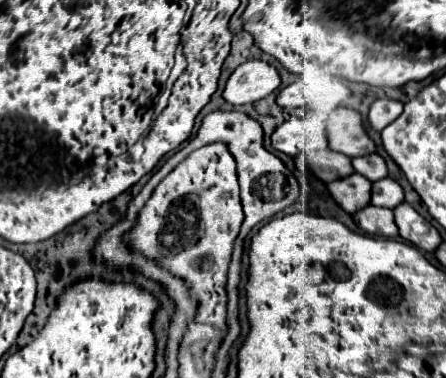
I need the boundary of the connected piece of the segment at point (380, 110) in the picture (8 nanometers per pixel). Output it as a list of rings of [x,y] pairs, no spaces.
[[[377,99],[371,105],[371,111],[369,111],[371,127],[377,129],[377,131],[383,131],[401,113],[403,113],[403,103],[401,101],[395,101],[395,99]]]

